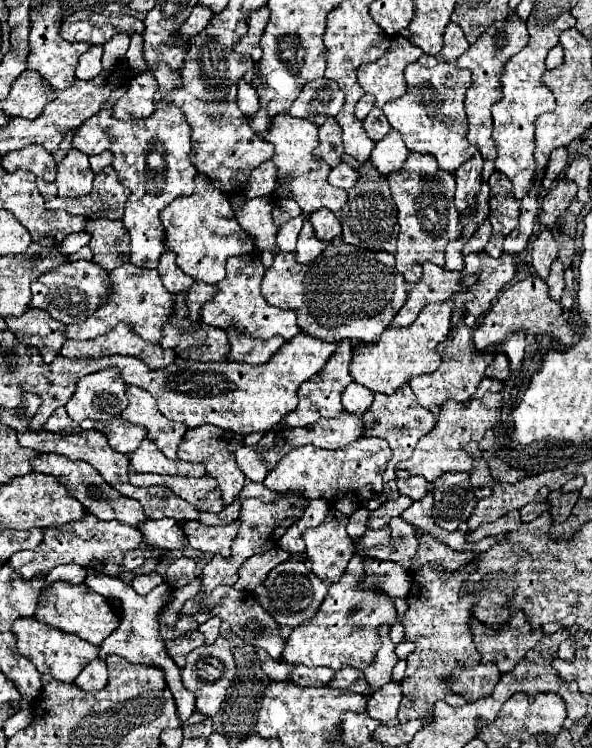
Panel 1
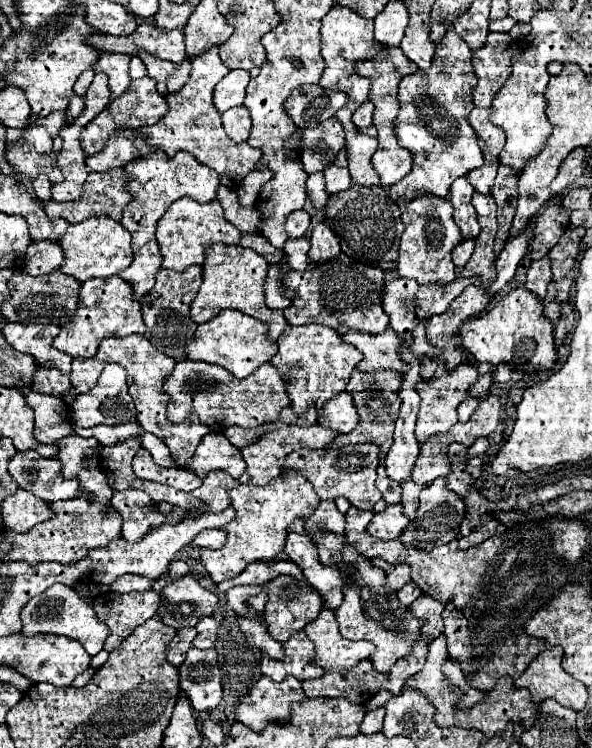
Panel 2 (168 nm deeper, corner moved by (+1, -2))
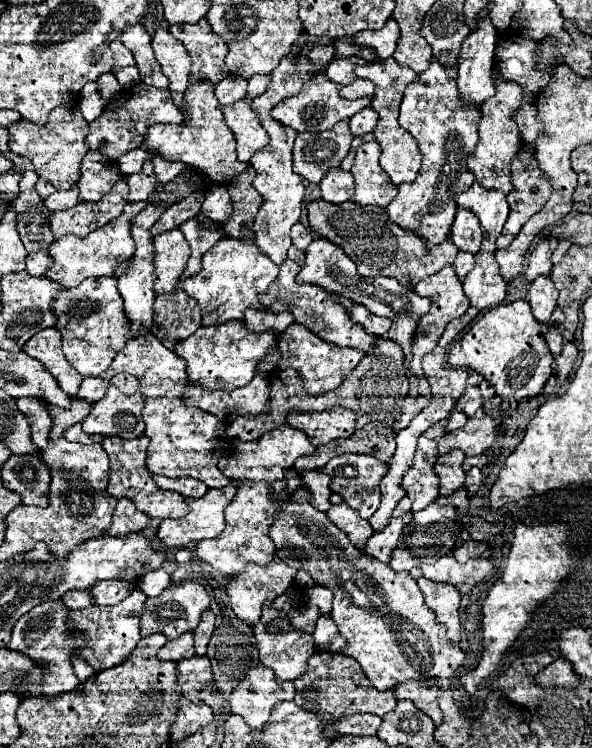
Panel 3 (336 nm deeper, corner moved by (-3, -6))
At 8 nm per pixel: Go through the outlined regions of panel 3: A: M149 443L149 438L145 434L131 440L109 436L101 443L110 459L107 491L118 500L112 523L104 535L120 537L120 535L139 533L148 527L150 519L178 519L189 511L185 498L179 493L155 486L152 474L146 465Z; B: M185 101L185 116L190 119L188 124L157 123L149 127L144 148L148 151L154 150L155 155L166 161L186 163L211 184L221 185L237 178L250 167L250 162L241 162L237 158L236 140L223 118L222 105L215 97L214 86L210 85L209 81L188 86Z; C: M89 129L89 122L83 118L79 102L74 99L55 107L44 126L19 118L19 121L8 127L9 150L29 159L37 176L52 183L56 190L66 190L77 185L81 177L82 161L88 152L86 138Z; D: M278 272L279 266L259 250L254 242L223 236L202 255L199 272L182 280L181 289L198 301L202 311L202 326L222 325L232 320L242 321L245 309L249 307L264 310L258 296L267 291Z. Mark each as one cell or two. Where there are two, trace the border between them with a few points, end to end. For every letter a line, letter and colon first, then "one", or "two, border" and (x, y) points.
A: two, border (117, 499), (121, 497), (128, 498), (138, 510), (144, 512), (150, 518)
B: one
C: one
D: one

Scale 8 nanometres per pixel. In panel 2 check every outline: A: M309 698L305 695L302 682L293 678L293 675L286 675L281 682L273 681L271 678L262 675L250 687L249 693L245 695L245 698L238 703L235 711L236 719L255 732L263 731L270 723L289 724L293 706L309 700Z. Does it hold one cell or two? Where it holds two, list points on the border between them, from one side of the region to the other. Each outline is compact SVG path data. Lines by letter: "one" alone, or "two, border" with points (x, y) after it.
A: one

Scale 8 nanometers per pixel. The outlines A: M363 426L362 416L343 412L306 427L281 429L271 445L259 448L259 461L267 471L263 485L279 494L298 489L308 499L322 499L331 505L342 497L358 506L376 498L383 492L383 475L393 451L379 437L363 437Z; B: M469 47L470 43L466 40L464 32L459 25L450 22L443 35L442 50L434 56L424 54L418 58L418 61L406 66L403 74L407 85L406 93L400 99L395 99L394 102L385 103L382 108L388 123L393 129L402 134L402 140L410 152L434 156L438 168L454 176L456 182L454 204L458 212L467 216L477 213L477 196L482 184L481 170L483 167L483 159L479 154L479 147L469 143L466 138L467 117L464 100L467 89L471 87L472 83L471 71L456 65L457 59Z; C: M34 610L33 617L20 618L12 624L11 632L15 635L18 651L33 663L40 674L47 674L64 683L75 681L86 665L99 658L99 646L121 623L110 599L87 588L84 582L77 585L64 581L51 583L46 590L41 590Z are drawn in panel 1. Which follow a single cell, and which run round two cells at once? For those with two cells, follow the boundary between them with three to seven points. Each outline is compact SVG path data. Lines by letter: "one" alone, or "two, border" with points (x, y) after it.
A: two, border (362, 436), (340, 448), (321, 448), (309, 443), (294, 446), (267, 473)
B: two, border (478, 154), (471, 156), (452, 174)
C: two, border (32, 617), (55, 628), (71, 632), (98, 646)

